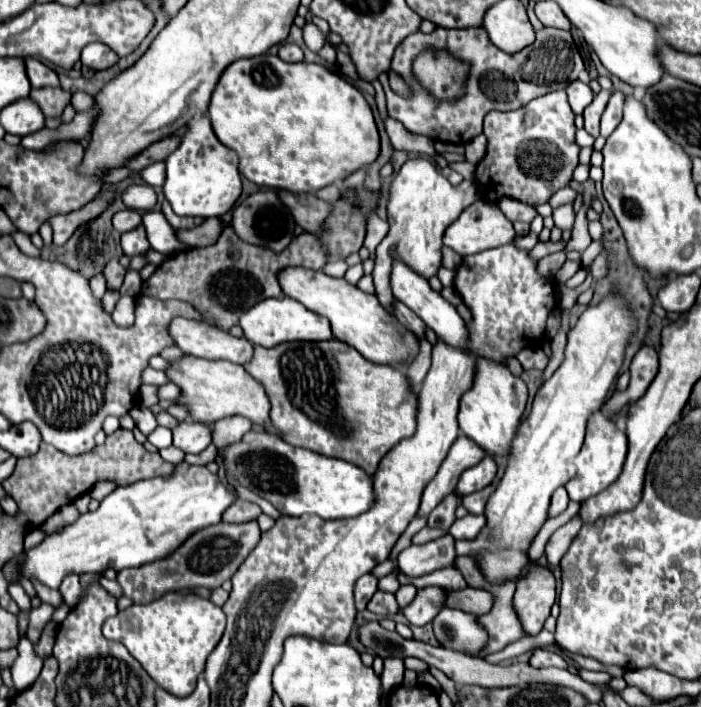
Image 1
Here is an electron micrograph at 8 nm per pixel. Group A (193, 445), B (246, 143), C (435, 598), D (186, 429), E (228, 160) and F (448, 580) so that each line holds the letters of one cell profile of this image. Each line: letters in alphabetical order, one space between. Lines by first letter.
A D
B
C
E
F

